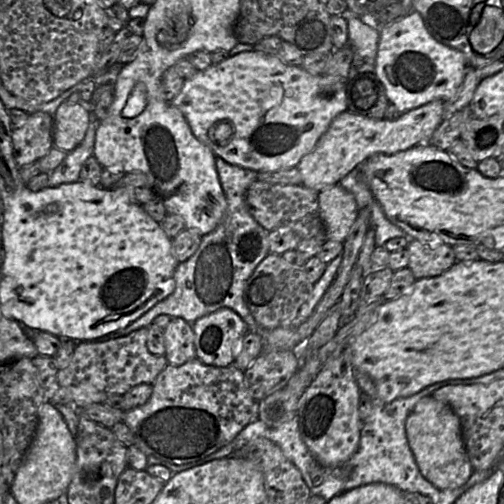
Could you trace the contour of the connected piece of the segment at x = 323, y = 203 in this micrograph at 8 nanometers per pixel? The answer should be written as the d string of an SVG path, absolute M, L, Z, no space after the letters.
M336 184L319 191L318 200L327 239L343 244L359 214L354 195Z

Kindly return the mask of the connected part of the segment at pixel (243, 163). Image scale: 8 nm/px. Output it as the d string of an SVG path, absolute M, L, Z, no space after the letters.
M259 51L241 52L227 58L216 65L211 65L203 71L184 81L180 93L170 102L184 115L193 135L206 145L217 157L227 163L256 172L273 172L297 167L303 156L309 153L321 136L327 131L333 119L342 112L347 111L346 84L348 77L318 75L314 76L302 67L287 66L277 58Z

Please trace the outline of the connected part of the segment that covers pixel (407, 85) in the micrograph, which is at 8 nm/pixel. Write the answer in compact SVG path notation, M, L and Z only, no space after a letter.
M410 11L389 25L382 26L374 74L384 86L390 104L400 113L434 100L450 100L461 86L466 71L463 53L437 41L429 33L417 11Z

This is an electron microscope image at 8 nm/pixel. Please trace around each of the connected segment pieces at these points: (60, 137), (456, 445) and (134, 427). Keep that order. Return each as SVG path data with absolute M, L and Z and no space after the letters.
M63 102L54 114L53 146L63 151L73 151L85 138L90 124L86 105Z
M432 395L420 399L405 422L409 447L425 479L438 489L455 489L463 486L473 473L466 452L460 420L452 408Z
M193 359L181 366L167 364L155 379L149 400L125 411L123 422L134 434L134 446L146 456L187 464L230 443L256 416L257 401L246 385L244 371L234 365L208 366Z

